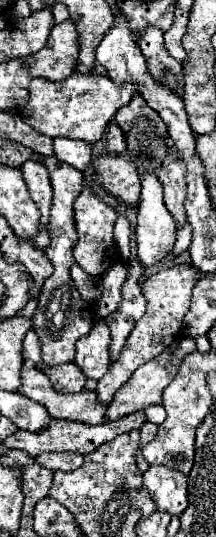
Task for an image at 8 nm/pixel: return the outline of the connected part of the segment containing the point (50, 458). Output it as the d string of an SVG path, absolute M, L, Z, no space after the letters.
M45 452L35 458L37 464L41 464L47 470L61 470L61 472L71 472L83 464L84 456L73 454L73 452Z

